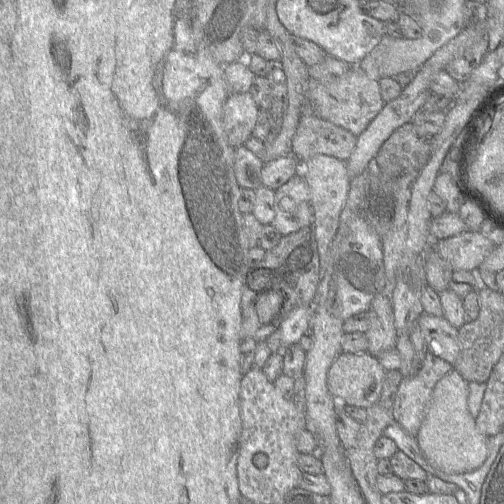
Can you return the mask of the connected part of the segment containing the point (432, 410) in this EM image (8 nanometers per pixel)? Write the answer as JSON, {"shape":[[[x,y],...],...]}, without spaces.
{"shape":[[[451,370],[435,385],[432,399],[416,439],[428,462],[448,474],[467,473],[478,469],[488,456],[487,438],[476,426],[468,408],[469,382]]]}

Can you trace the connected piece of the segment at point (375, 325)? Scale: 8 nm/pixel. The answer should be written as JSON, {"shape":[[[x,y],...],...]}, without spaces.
{"shape":[[[386,293],[377,294],[368,309],[370,326],[365,332],[368,351],[377,356],[395,348],[398,339],[394,324],[394,311],[391,299]]]}

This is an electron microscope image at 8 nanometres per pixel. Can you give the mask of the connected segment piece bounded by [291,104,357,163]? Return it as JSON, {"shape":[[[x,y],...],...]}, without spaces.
{"shape":[[[303,105],[303,112],[292,139],[291,153],[299,163],[315,155],[346,161],[357,143],[357,136],[324,120]]]}

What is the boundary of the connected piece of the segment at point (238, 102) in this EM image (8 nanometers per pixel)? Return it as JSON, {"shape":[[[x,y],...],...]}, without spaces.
{"shape":[[[250,92],[229,95],[223,108],[222,124],[233,148],[243,146],[252,136],[259,111]]]}

